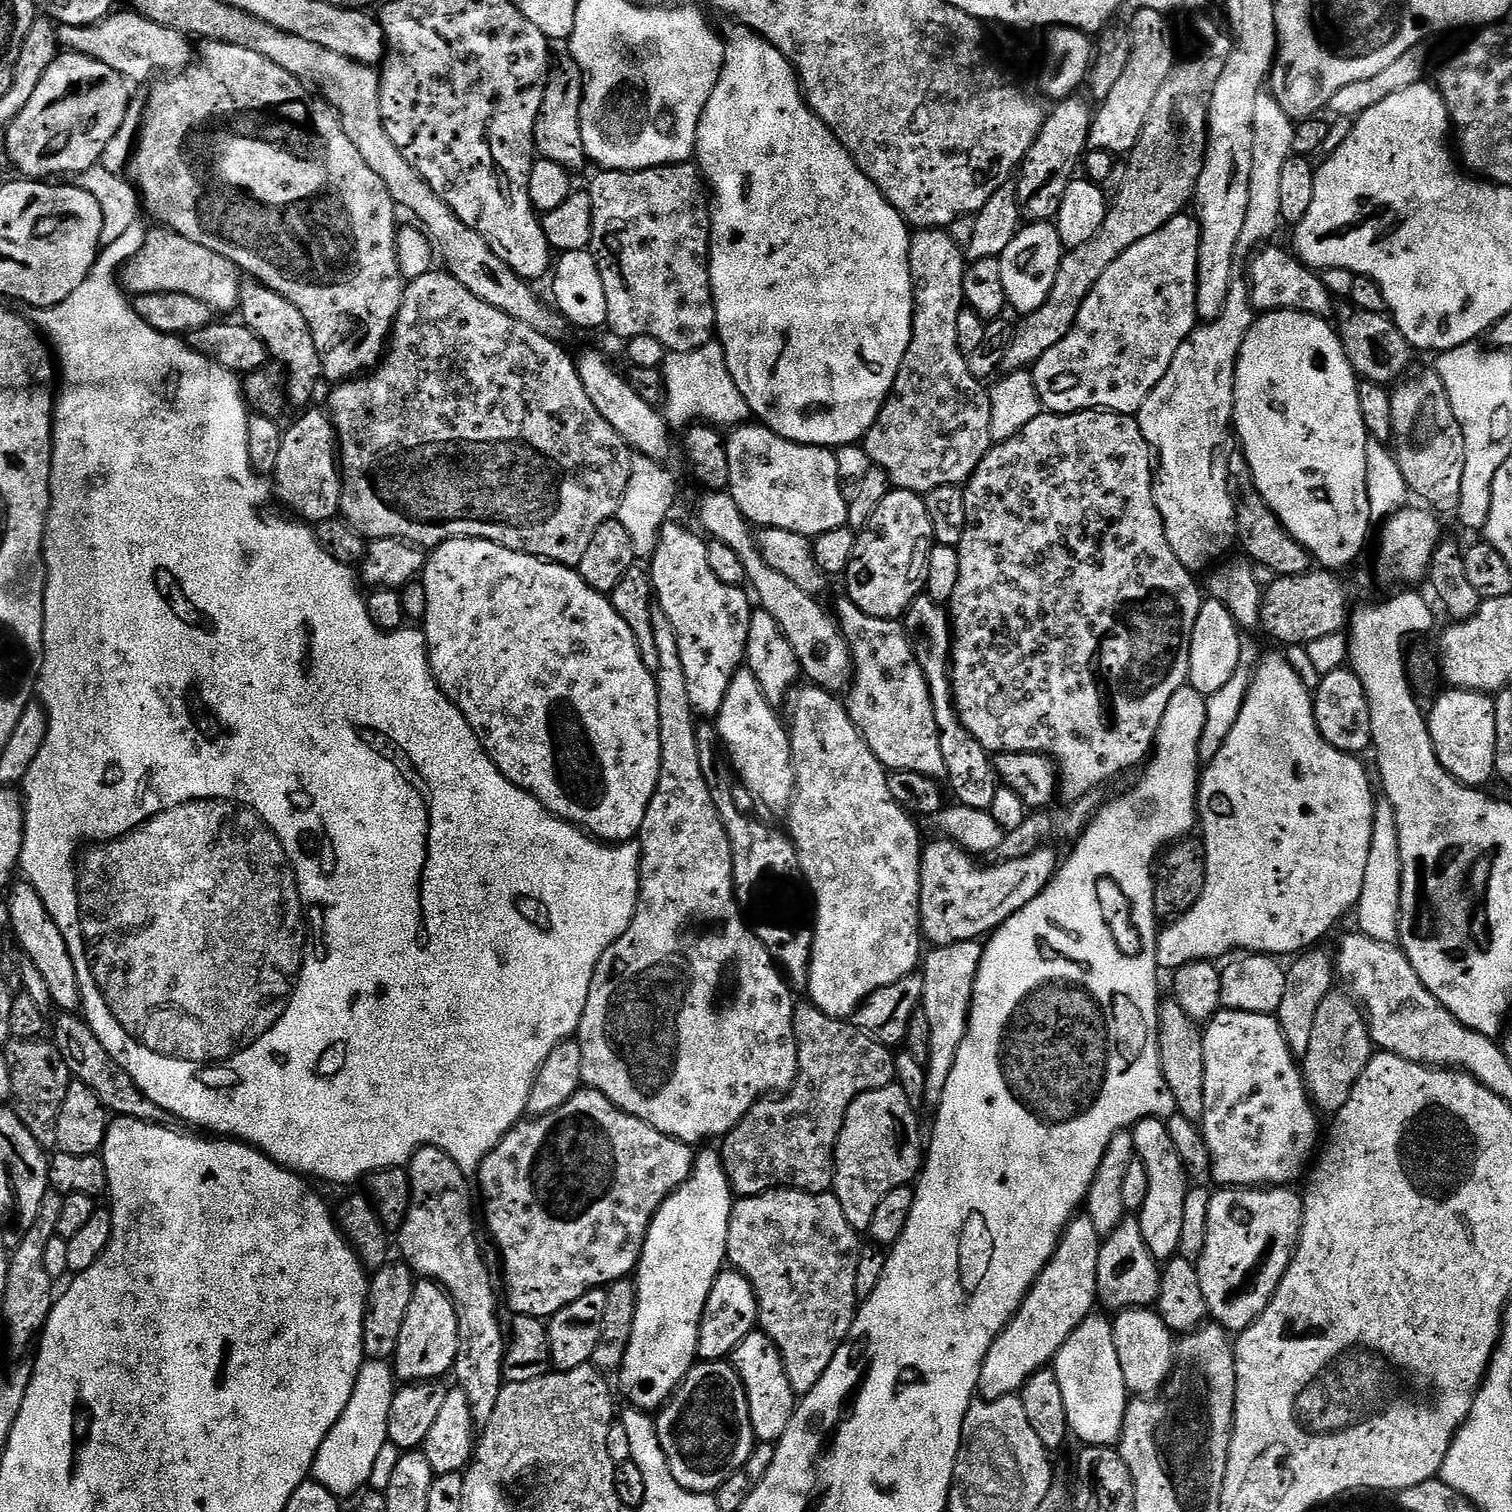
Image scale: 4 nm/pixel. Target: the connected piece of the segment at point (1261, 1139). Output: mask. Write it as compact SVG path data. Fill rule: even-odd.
M1221 1010L1216 1013L1213 1020L1207 1021L1203 1025L1202 1031L1204 1033L1202 1054L1206 1054L1206 1110L1202 1121L1202 1131L1206 1138L1206 1146L1210 1146L1210 1158L1212 1159L1211 1179L1213 1181L1217 1180L1217 1185L1230 1188L1295 1185L1297 1183L1295 1180L1300 1175L1303 1177L1309 1171L1310 1165L1317 1155L1318 1145L1322 1140L1322 1128L1320 1132L1319 1120L1321 1117L1318 1115L1318 1109L1312 1103L1312 1098L1308 1094L1308 1085L1304 1082L1304 1074L1301 1065L1298 1063L1298 1058L1292 1053L1286 1038L1282 1034L1282 1026L1279 1020L1276 1019L1275 1015L1267 1016L1266 1014Z

